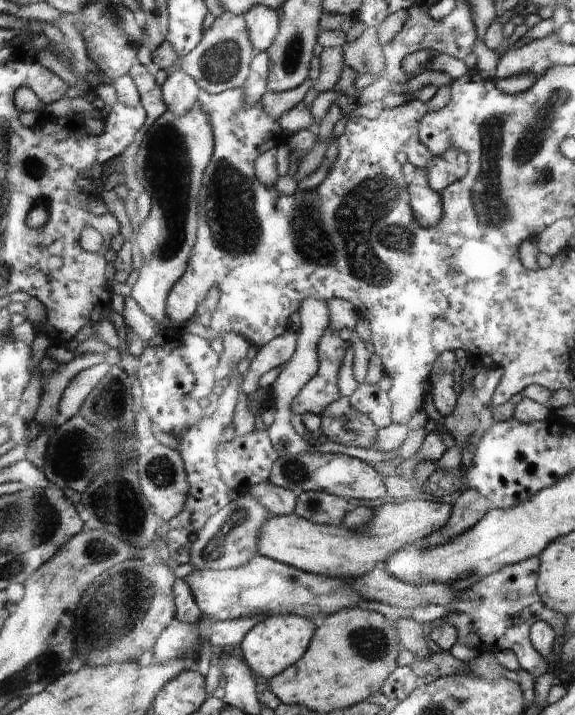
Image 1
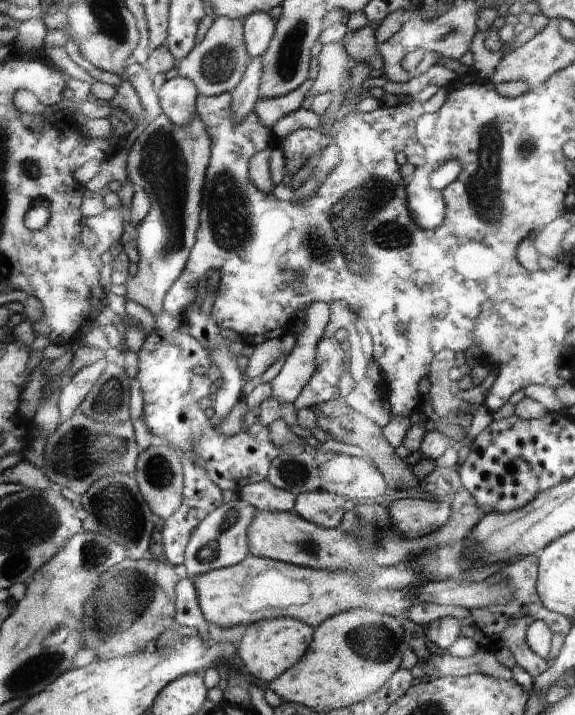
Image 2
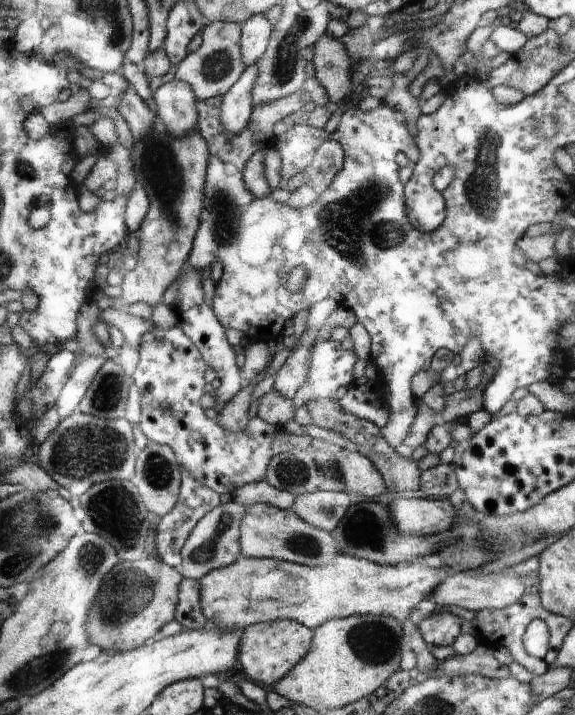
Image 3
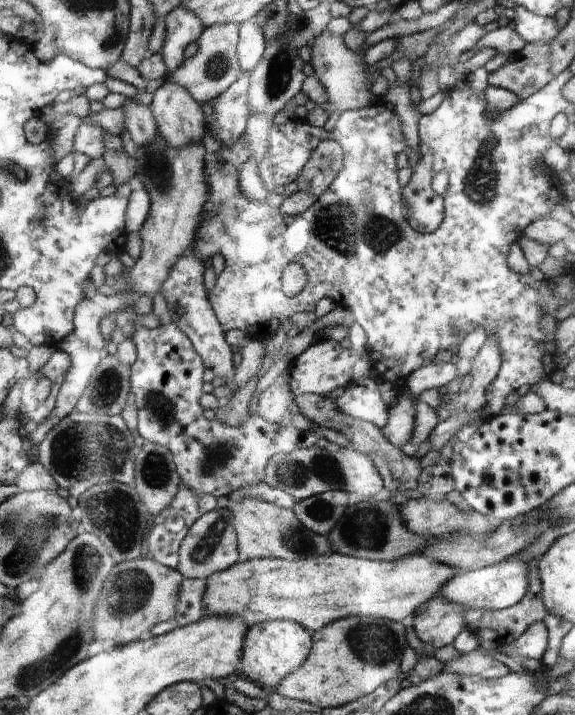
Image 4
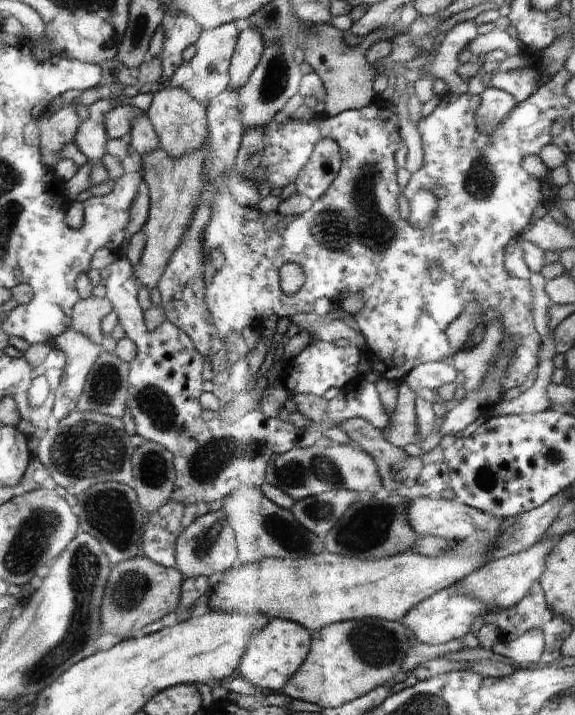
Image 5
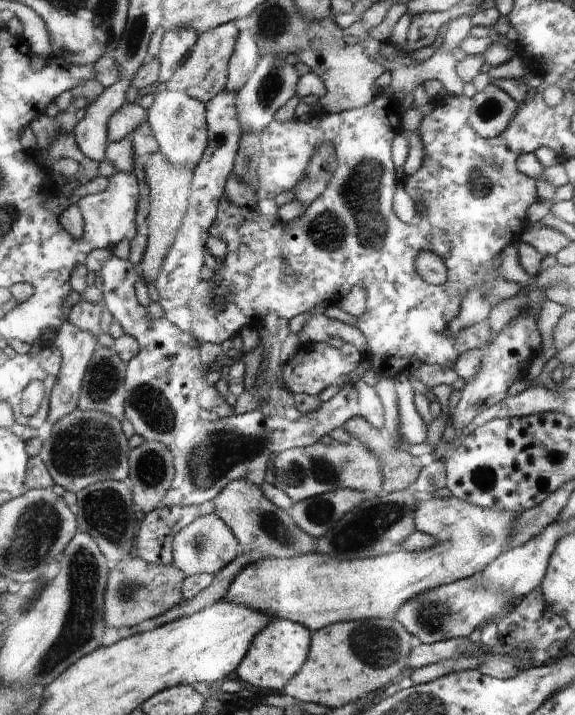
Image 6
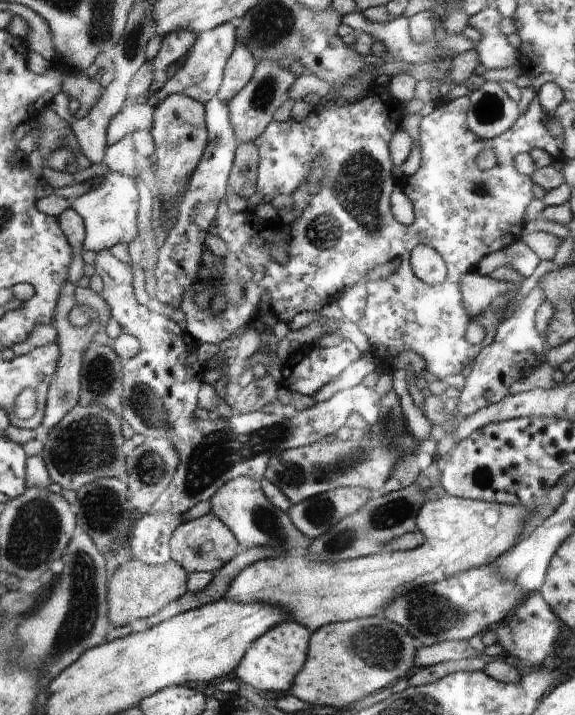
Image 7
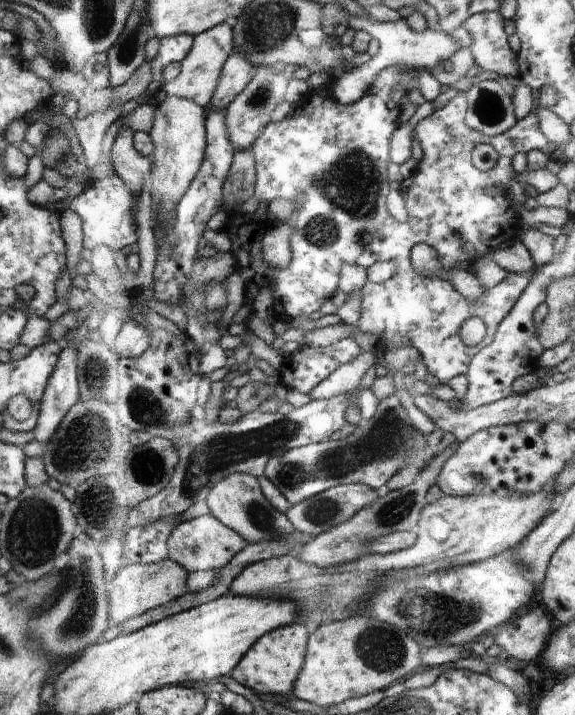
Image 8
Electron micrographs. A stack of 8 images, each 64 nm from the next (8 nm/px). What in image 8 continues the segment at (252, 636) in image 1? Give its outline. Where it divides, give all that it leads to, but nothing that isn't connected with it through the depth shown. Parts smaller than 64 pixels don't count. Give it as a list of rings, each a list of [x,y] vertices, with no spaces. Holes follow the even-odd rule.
[[[300,624],[281,626],[266,634],[242,657],[240,664],[230,674],[231,678],[260,694],[290,694],[304,666],[308,632]]]

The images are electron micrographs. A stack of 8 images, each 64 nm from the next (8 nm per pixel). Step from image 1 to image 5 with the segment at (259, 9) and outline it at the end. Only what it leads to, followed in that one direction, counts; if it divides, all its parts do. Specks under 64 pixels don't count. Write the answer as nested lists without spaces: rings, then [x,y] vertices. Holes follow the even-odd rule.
[[[250,26],[241,31],[230,66],[230,87],[242,88],[248,82],[250,75],[260,62],[265,45],[260,32],[254,27]]]

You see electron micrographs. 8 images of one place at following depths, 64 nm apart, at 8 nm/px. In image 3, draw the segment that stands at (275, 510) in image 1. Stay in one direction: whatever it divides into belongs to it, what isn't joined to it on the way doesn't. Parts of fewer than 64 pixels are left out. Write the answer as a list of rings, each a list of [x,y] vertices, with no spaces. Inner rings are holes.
[[[260,481],[237,488],[233,493],[233,500],[243,504],[245,507],[250,505],[268,505],[285,511],[293,508],[296,497],[286,491],[278,490],[270,486],[269,482]]]

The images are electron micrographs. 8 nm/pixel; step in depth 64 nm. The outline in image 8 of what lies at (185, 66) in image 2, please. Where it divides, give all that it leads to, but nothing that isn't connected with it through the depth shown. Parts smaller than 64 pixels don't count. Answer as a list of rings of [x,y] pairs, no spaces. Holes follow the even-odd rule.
[[[224,22],[193,37],[192,52],[182,61],[180,73],[164,85],[162,97],[182,97],[192,99],[203,108],[210,106],[217,90],[225,62],[232,56],[235,48],[233,27]]]

